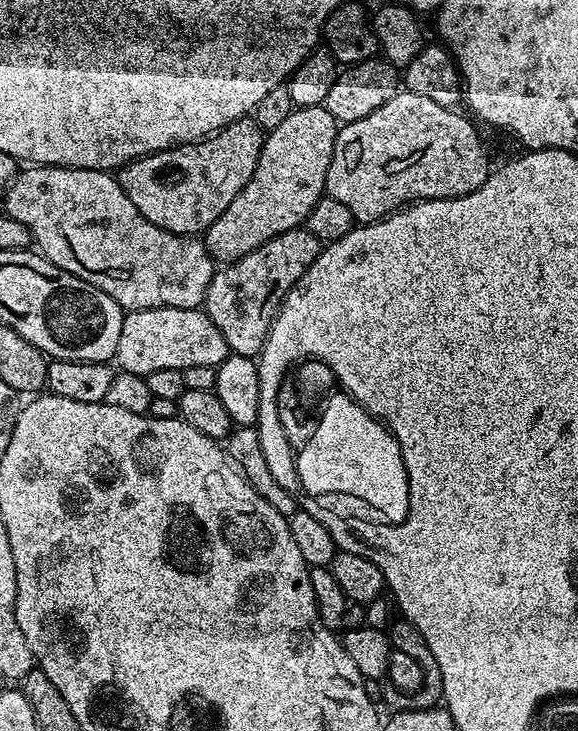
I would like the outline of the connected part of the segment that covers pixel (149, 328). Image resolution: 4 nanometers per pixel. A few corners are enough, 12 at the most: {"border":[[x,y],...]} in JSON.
{"border":[[200,308],[124,317],[119,371],[216,368],[226,338]]}

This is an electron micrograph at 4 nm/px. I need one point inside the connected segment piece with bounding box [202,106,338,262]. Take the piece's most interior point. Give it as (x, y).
(289, 180)

